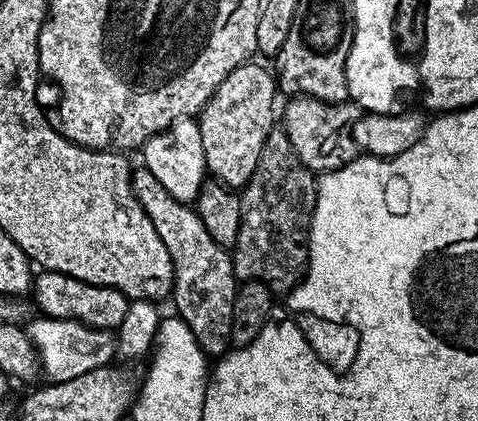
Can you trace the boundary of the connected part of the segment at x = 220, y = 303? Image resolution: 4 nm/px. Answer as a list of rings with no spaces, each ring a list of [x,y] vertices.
[[[144,167],[135,168],[130,174],[130,182],[140,207],[144,207],[148,219],[152,219],[152,227],[156,227],[156,231],[160,235],[160,243],[164,243],[164,247],[168,247],[168,255],[174,264],[172,302],[174,301],[175,307],[178,308],[175,309],[177,316],[181,317],[184,323],[188,323],[192,335],[196,335],[202,352],[206,354],[207,358],[221,358],[231,348],[232,303],[235,295],[238,294],[239,287],[239,282],[234,276],[234,262],[231,254],[220,248],[216,239],[212,239],[212,235],[208,235],[204,223],[200,223],[197,213],[187,202],[172,199],[172,195],[168,195],[168,191],[164,191],[164,186],[156,180],[156,175],[152,175],[152,171],[148,171]]]

